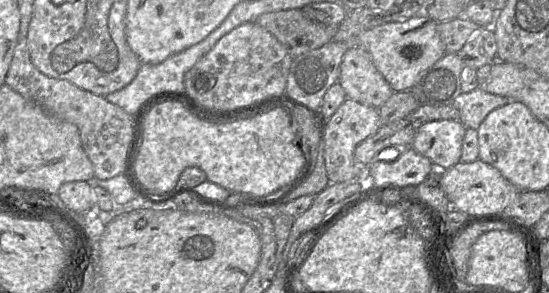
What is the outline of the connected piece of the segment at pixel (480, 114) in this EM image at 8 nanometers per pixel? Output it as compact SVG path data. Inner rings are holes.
M477 88L469 93L461 93L452 105L459 111L459 121L466 128L477 130L491 111L510 101L511 99L507 97L494 95L482 88Z

